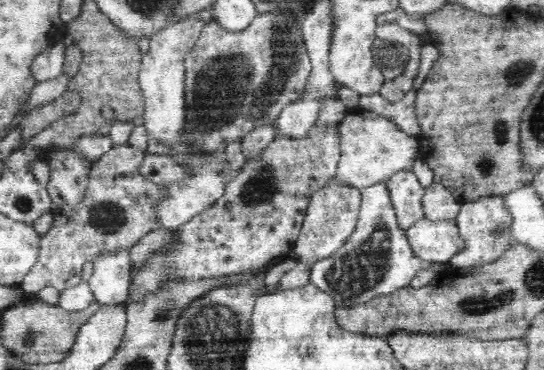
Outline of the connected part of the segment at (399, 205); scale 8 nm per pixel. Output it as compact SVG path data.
M403 170L386 181L398 225L407 230L415 221L424 218L422 198L425 187L421 186L412 171Z

